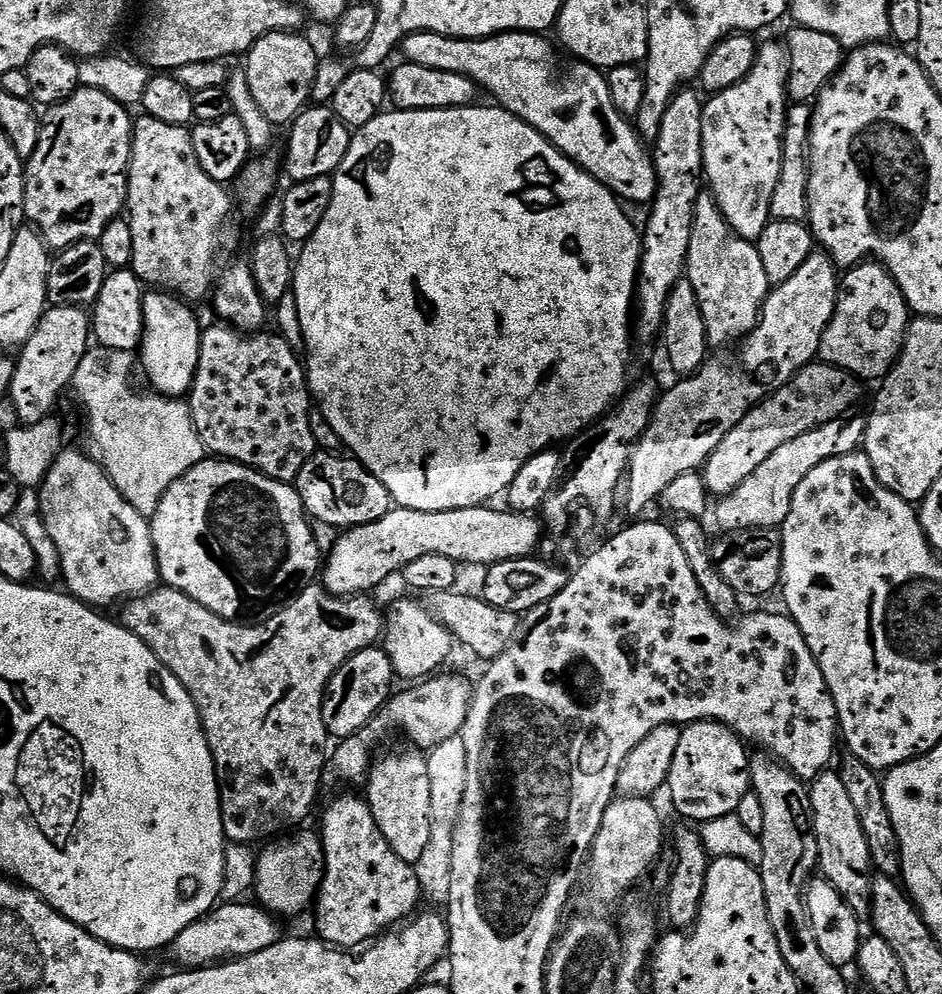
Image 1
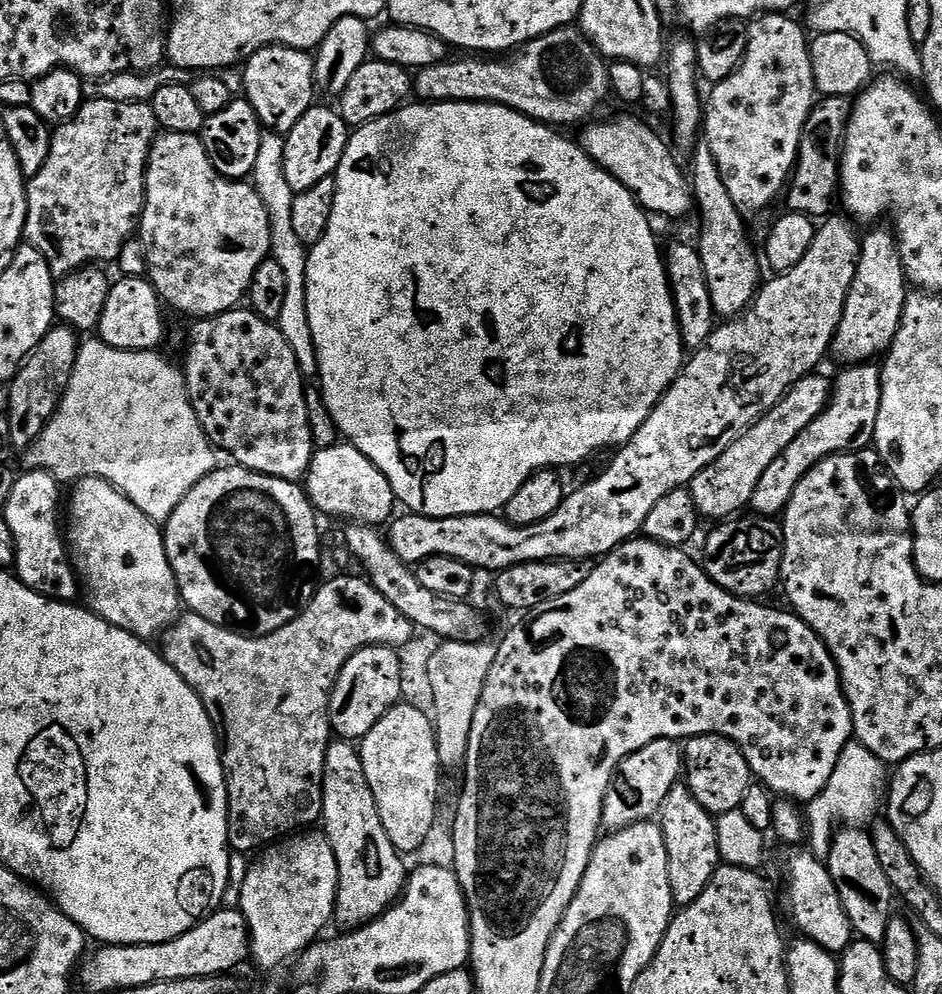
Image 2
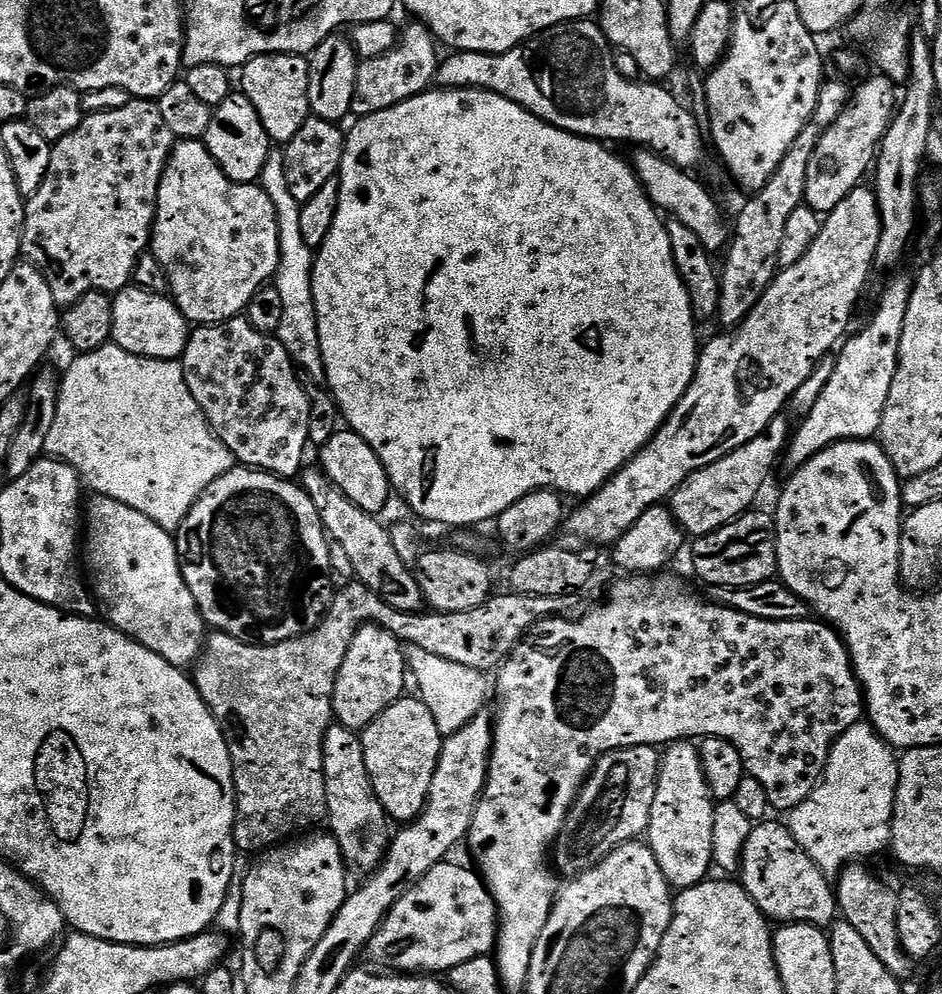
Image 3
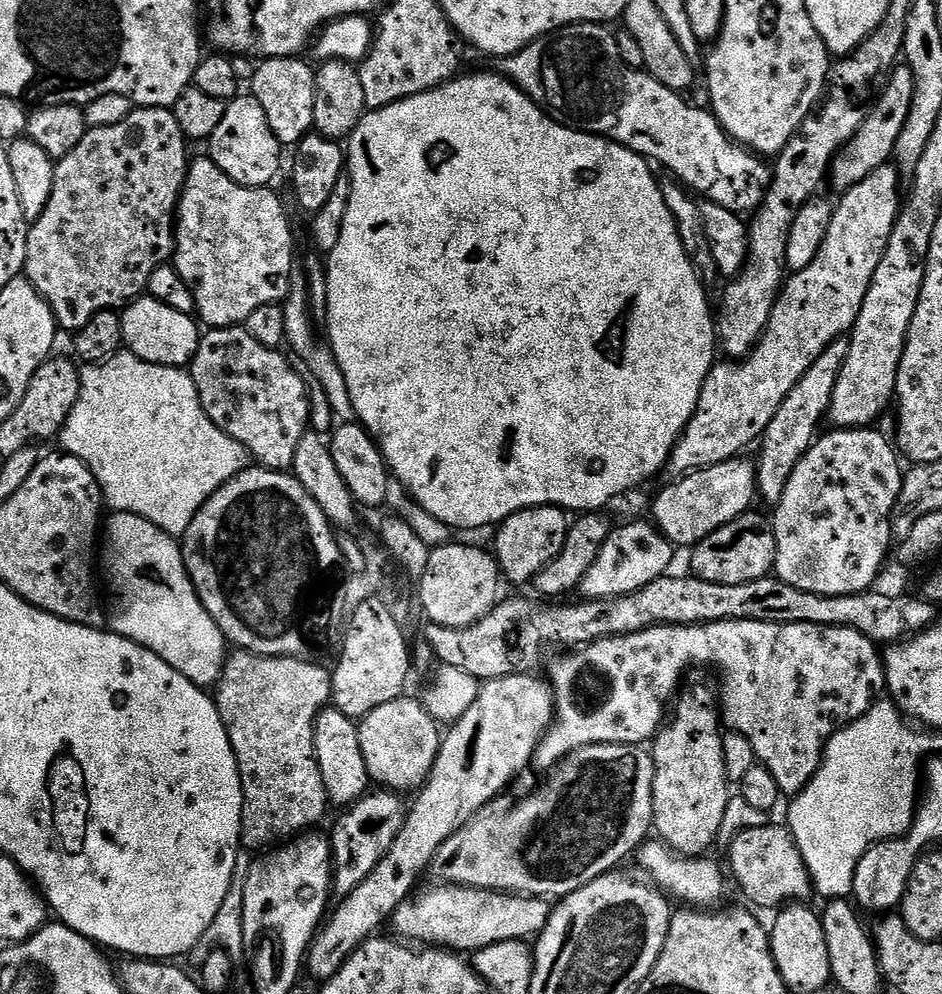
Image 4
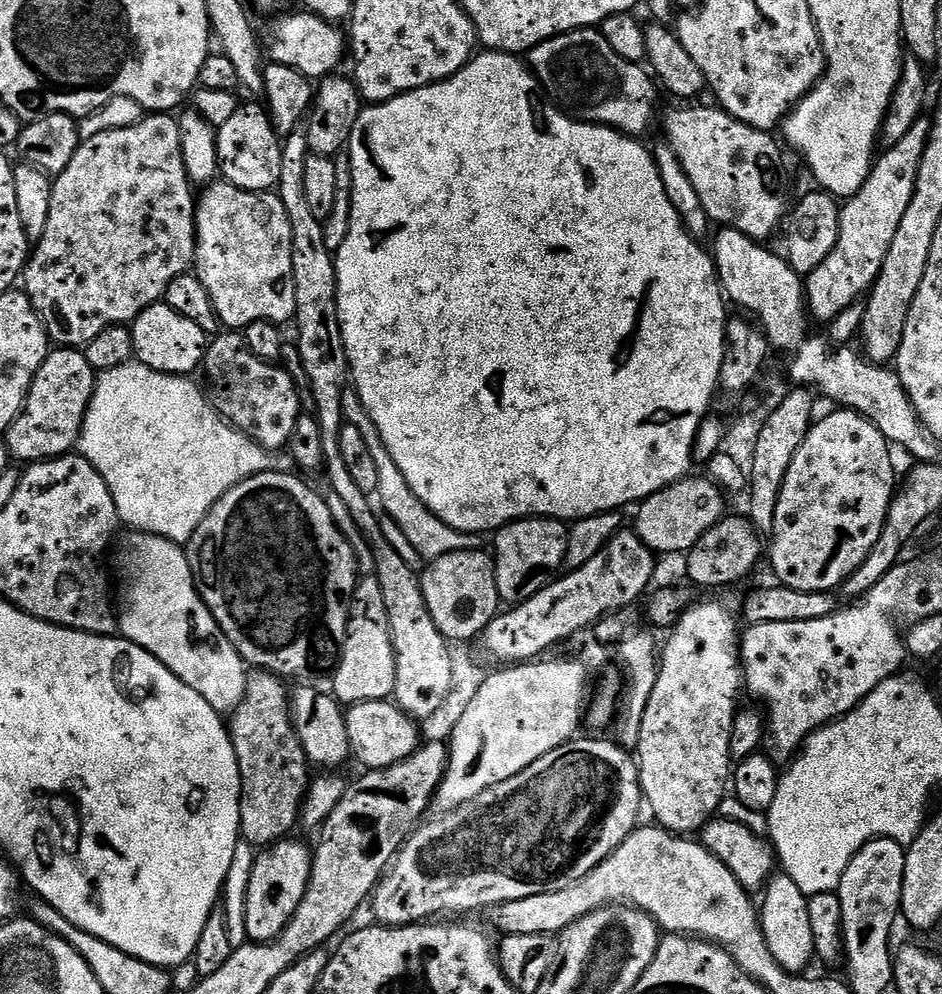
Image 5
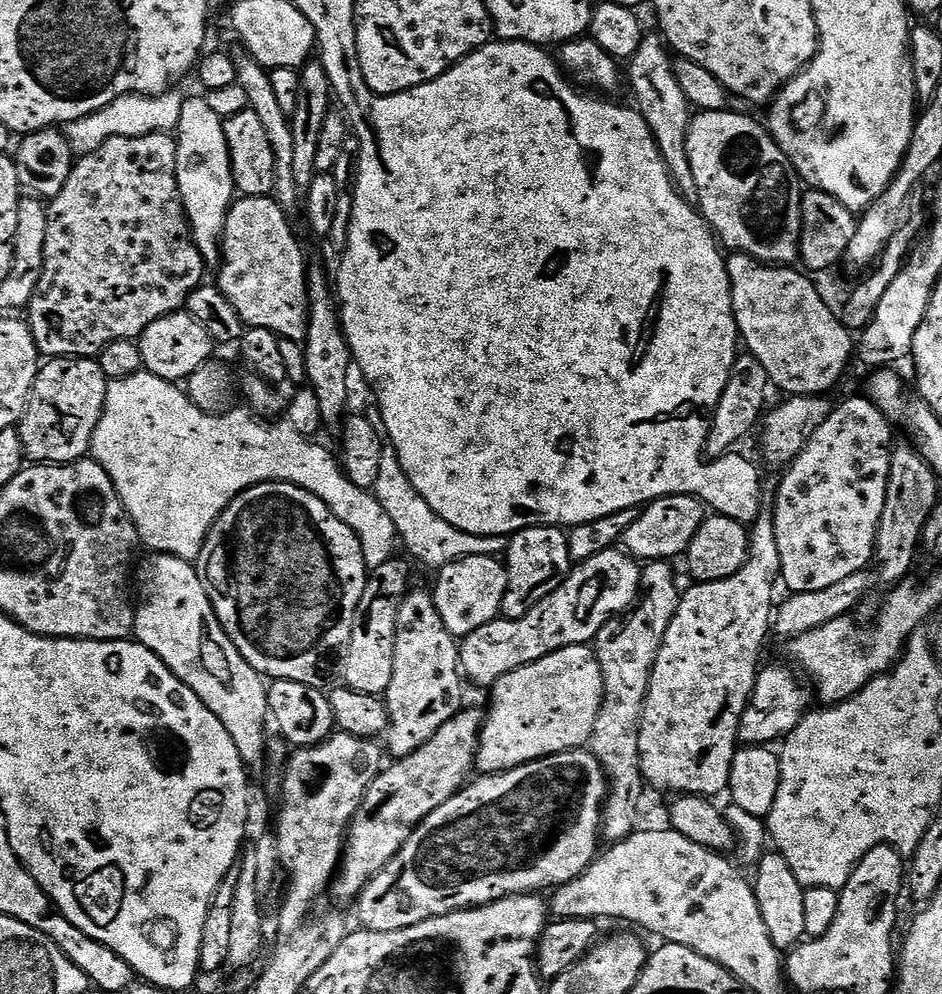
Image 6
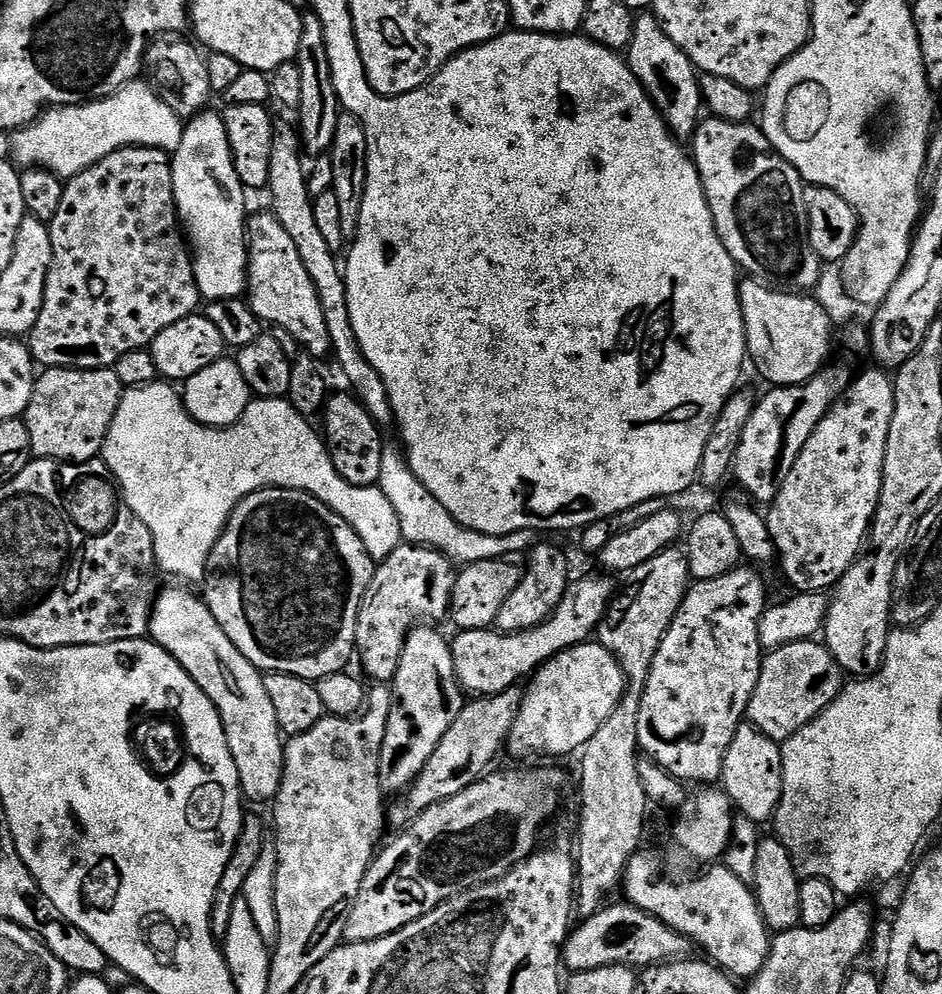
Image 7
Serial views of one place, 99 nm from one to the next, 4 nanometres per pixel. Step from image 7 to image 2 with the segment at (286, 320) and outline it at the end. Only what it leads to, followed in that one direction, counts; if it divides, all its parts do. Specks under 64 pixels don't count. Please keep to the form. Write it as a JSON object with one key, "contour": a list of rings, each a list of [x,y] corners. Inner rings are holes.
{"contour":[[[161,131],[148,155],[148,165],[146,166],[146,182],[144,183],[144,212],[140,216],[138,225],[138,239],[142,246],[146,246],[146,258],[148,259],[147,279],[152,281],[154,290],[160,296],[161,301],[169,309],[181,312],[184,316],[191,318],[203,318],[205,316],[220,316],[223,312],[229,312],[237,307],[247,297],[248,287],[254,278],[254,270],[262,266],[262,262],[269,259],[272,251],[270,242],[270,218],[266,214],[266,206],[262,198],[257,194],[251,183],[239,180],[228,180],[218,170],[214,170],[214,162],[210,162],[210,156],[206,154],[206,146],[202,146],[199,135],[178,134],[177,132]]]}

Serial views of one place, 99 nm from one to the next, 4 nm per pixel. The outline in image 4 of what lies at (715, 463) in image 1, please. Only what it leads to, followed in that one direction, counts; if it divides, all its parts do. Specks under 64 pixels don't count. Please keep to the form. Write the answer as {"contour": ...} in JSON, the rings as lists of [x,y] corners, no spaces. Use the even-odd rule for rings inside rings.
{"contour":[[[733,458],[681,475],[657,494],[656,501],[652,504],[651,519],[672,545],[694,546],[705,540],[714,530],[743,516],[753,507],[752,499],[755,501],[758,496],[756,465],[751,459],[744,459]]]}

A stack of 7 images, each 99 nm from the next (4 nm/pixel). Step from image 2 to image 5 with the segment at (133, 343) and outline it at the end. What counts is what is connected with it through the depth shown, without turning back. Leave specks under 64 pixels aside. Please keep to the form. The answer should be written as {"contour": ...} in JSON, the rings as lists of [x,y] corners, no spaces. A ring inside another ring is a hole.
{"contour":[[[166,303],[152,304],[131,325],[134,338],[134,356],[140,363],[150,366],[169,376],[188,376],[199,369],[204,362],[204,351],[208,349],[210,338],[190,318],[182,318],[178,310],[170,310]]]}

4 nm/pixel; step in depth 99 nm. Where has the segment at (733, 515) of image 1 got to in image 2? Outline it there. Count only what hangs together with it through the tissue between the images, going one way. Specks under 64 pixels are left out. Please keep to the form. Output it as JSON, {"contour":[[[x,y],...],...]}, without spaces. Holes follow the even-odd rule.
{"contour":[[[879,363],[853,364],[845,367],[840,377],[835,377],[832,398],[828,408],[786,446],[786,450],[766,469],[766,474],[754,490],[750,508],[755,515],[779,517],[787,508],[798,482],[828,456],[842,452],[859,452],[867,449],[874,438],[874,426],[878,426],[878,406],[882,406],[882,382]]]}

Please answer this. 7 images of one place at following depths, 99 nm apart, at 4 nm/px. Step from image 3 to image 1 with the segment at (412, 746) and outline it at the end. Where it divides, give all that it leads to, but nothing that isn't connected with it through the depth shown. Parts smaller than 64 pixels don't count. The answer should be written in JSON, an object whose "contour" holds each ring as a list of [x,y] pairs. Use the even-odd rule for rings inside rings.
{"contour":[[[416,750],[408,751],[412,752],[400,752],[382,759],[379,757],[369,769],[364,794],[378,828],[391,849],[407,864],[414,865],[430,839],[433,819],[427,757]]]}

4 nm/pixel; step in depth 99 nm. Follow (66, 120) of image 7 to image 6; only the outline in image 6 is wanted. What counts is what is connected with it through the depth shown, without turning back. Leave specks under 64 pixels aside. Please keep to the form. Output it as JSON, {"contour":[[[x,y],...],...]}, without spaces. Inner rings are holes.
{"contour":[[[176,90],[169,91],[162,96],[123,96],[110,106],[98,110],[81,120],[75,120],[67,125],[66,135],[72,144],[72,151],[77,157],[90,154],[115,136],[141,136],[147,132],[175,133],[178,118],[182,112],[185,97],[179,96]]]}

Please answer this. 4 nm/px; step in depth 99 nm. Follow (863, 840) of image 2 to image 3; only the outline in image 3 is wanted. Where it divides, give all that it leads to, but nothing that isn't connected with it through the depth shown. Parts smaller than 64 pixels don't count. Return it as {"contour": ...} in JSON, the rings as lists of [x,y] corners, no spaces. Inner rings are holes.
{"contour":[[[852,862],[840,871],[834,884],[839,915],[850,926],[862,934],[863,941],[873,950],[875,957],[885,966],[890,974],[905,978],[912,972],[914,961],[902,950],[898,938],[898,902],[897,893],[891,892],[870,869],[867,863]]]}

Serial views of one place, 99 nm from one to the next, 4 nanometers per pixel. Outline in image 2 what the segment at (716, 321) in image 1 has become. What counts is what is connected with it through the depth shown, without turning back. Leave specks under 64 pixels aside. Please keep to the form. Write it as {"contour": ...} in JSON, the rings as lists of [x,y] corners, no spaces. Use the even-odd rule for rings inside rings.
{"contour":[[[697,140],[690,159],[693,164],[692,172],[690,168],[693,199],[697,211],[700,210],[700,236],[696,238],[696,245],[699,257],[702,258],[706,284],[710,289],[710,298],[717,317],[734,318],[751,304],[759,291],[762,279],[760,280],[758,254],[757,251],[755,254],[747,241],[745,217],[737,210],[722,183],[722,176],[718,173],[708,140]]]}

